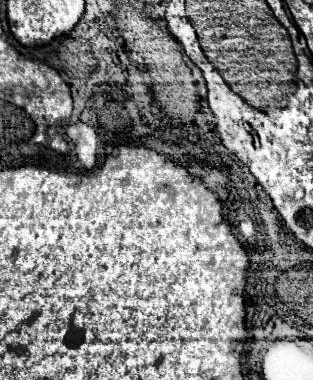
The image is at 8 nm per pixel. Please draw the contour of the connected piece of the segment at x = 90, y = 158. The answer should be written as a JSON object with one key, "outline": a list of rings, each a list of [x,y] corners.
{"outline":[[[68,123],[66,135],[76,145],[76,155],[84,169],[92,169],[96,165],[96,153],[98,153],[98,133],[94,127],[86,123]]]}

